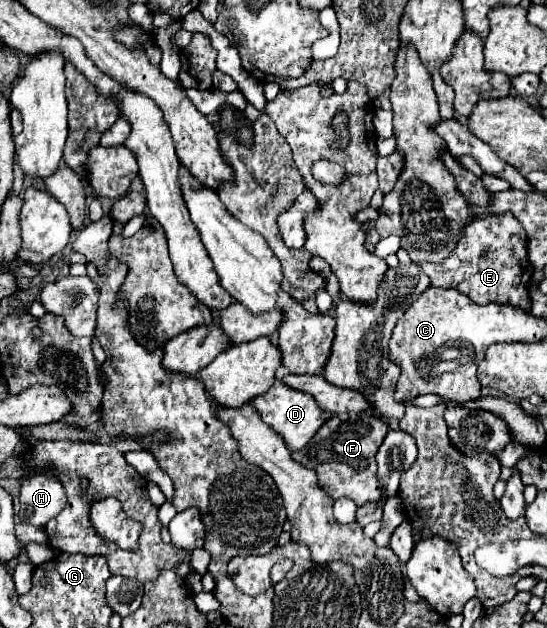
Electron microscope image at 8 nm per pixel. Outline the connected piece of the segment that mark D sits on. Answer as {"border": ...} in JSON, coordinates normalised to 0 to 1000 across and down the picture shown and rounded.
{"border":[[[503,607],[499,616],[477,629],[477,632],[466,632],[463,635],[463,645],[466,651],[473,654],[477,667],[503,686],[510,689],[517,699],[521,699],[521,709],[528,718],[543,718],[543,715],[554,715],[569,699],[572,693],[587,683],[587,677],[601,667],[601,658],[594,651],[587,651],[580,645],[580,639],[565,629],[565,626],[554,626],[554,623],[539,623],[532,619],[528,613],[521,613],[517,607]]]}

